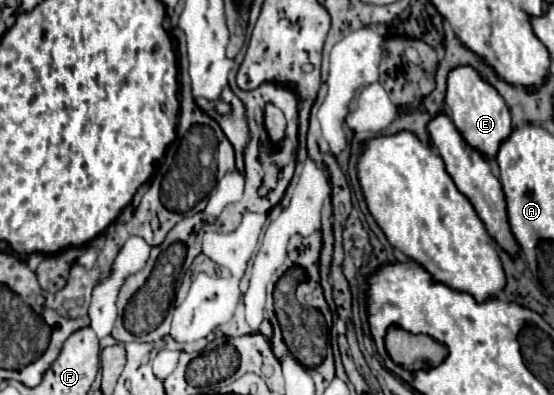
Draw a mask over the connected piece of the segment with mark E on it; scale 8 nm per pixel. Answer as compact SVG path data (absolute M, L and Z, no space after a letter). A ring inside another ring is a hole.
M456 67L448 75L446 107L452 123L462 133L464 141L488 161L496 159L496 147L500 147L500 143L504 143L504 139L508 139L508 135L512 133L510 111L498 91L484 83L472 67Z

